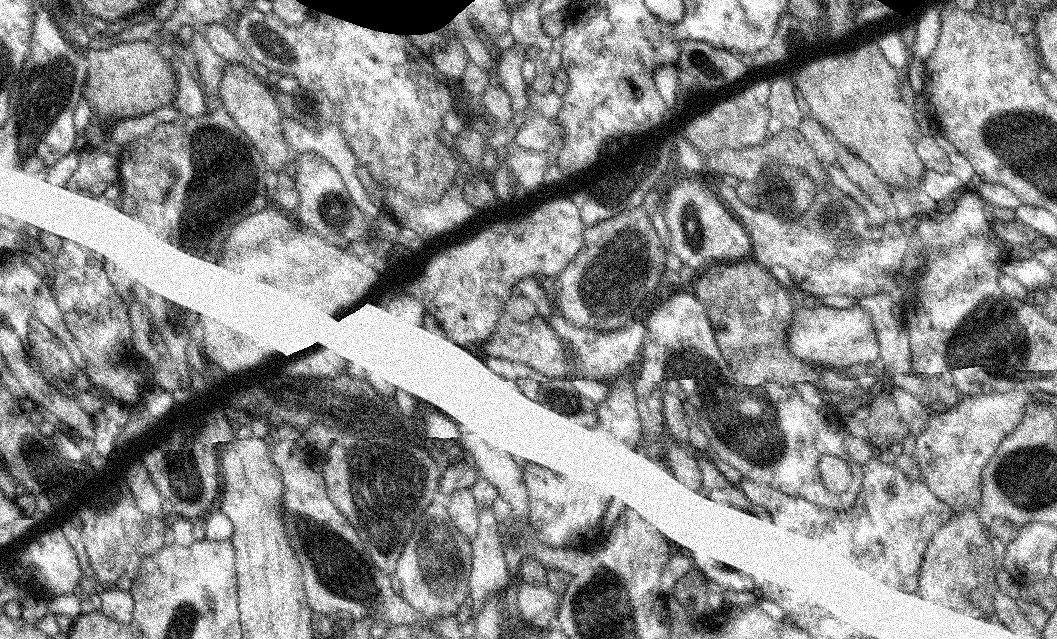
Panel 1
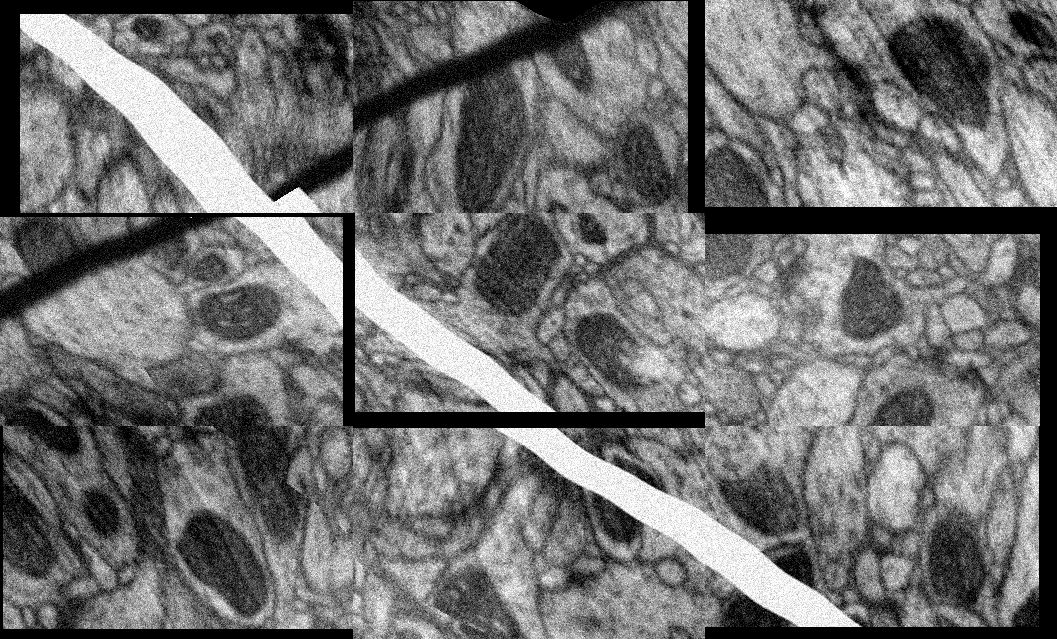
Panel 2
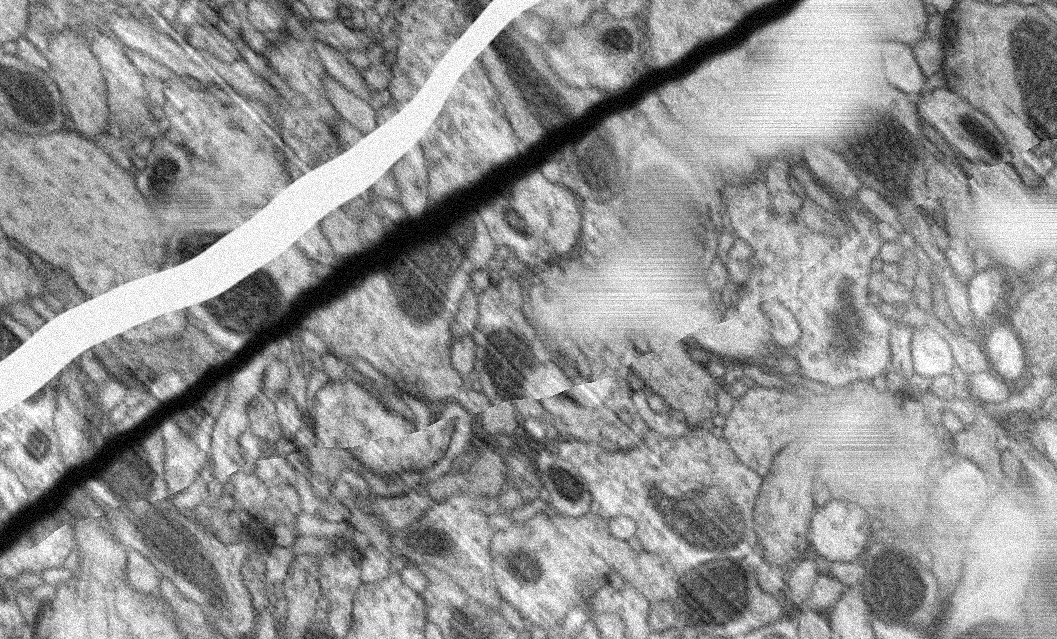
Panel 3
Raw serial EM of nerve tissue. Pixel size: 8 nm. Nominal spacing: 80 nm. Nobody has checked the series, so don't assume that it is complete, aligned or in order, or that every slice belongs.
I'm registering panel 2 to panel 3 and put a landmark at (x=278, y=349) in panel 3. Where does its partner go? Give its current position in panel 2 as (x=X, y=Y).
(x=330, y=385)

